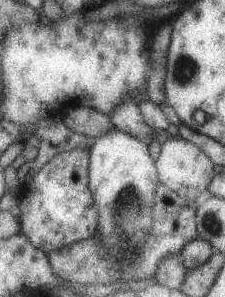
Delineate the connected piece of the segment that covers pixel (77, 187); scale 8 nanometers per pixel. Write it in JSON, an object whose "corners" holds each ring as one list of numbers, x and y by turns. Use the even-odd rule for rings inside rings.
{"corners":[[77,148,63,152,55,156,33,180,20,185,23,234,48,255,98,234,101,216,91,190,90,164,90,150]]}

